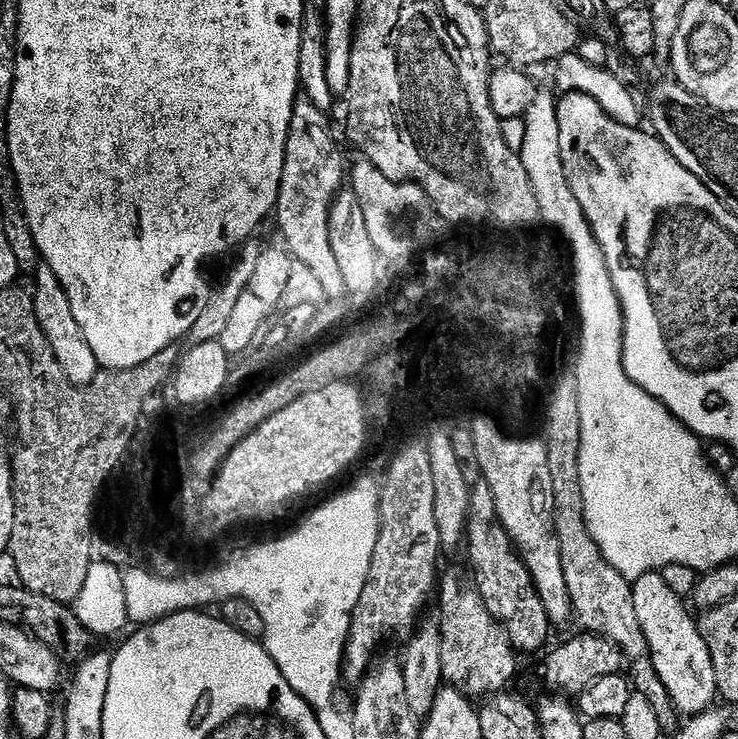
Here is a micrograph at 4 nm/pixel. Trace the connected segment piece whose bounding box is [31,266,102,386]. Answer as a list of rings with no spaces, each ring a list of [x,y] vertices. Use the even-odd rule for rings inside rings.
[[[41,266],[34,273],[36,279],[36,292],[31,293],[34,314],[38,318],[38,326],[50,342],[50,350],[54,350],[54,358],[58,358],[58,366],[62,366],[62,374],[70,378],[72,384],[86,385],[94,382],[100,373],[101,366],[98,358],[94,358],[94,350],[90,350],[90,342],[86,342],[86,334],[82,334],[82,326],[74,319],[74,310],[70,310],[70,298],[58,282],[54,270]]]

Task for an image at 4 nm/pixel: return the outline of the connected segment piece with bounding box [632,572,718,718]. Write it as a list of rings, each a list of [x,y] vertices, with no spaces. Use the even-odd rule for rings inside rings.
[[[659,572],[642,574],[642,578],[633,580],[632,594],[634,614],[638,614],[638,626],[642,626],[642,634],[648,643],[648,655],[652,657],[658,678],[662,678],[662,686],[666,686],[672,707],[684,718],[711,709],[718,700],[714,664],[697,617],[688,613],[689,605],[666,586]]]

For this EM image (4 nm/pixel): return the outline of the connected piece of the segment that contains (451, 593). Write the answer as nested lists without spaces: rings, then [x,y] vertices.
[[[448,572],[445,576],[443,573],[438,580],[442,674],[447,687],[457,688],[469,698],[487,698],[511,685],[508,683],[516,676],[518,653],[506,630],[492,617],[490,610],[486,610],[475,587],[465,580],[456,572]]]

